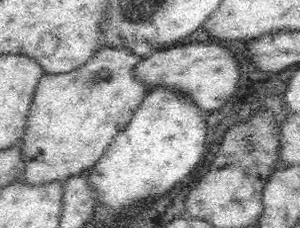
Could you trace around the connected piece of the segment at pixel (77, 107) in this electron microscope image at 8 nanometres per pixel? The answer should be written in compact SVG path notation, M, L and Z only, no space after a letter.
M98 47L93 55L73 71L61 75L43 74L35 86L24 125L24 132L18 147L20 172L16 182L23 187L41 187L47 183L59 183L71 177L77 177L88 170L105 151L112 137L127 123L135 111L139 100L147 89L137 83L131 75L133 66L141 59L131 51Z

